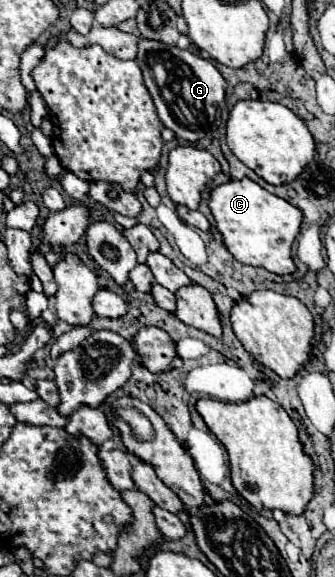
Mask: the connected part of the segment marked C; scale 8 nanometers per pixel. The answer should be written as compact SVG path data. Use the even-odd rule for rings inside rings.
M249 178L231 180L227 184L217 186L211 192L209 202L217 228L223 234L223 242L227 250L243 264L261 266L273 274L293 274L297 270L291 248L299 234L303 214L299 208L289 204L287 200L267 192L259 184Z

